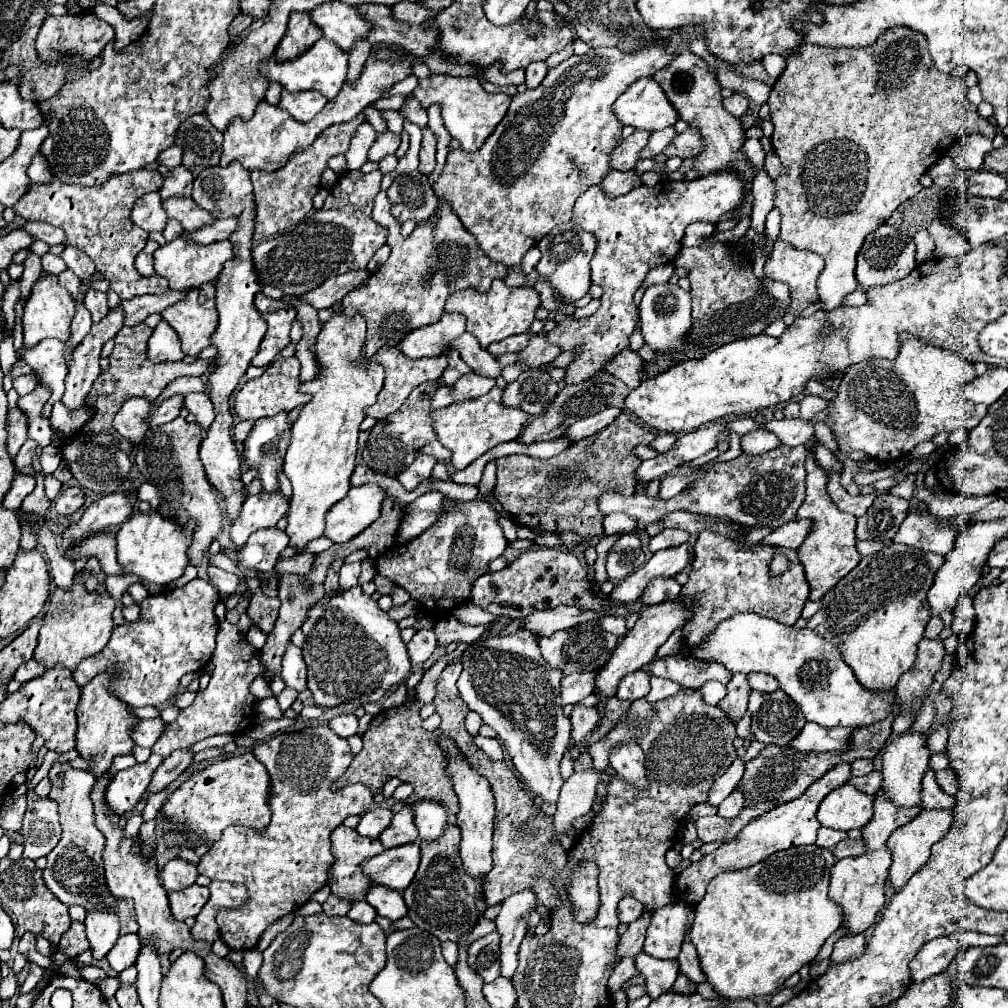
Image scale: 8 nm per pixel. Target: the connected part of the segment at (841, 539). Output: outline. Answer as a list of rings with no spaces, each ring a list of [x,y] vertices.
[[[816,437],[806,441],[806,499],[802,503],[802,507],[796,513],[796,519],[810,519],[812,527],[808,537],[804,539],[804,543],[798,549],[798,559],[804,567],[808,585],[810,585],[810,599],[818,601],[826,591],[830,591],[844,575],[848,575],[850,569],[854,569],[860,561],[860,553],[856,551],[856,517],[850,513],[840,511],[834,501],[830,499],[828,491],[826,491],[826,483],[828,483],[828,471],[822,469],[814,455],[812,455],[812,447],[816,443]]]

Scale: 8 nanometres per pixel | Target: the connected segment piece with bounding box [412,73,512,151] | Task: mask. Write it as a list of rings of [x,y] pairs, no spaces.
[[[438,73],[420,79],[412,95],[420,101],[424,109],[428,109],[430,105],[440,105],[444,127],[448,129],[452,139],[460,141],[464,151],[478,151],[478,147],[482,147],[482,143],[492,135],[496,125],[506,115],[512,99],[506,93],[484,91],[476,77],[452,77],[452,75],[438,75]]]

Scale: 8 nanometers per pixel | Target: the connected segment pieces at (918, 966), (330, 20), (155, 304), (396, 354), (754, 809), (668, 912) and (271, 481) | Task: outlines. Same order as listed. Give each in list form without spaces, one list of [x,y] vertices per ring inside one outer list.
[[[956,931],[952,935],[936,937],[928,941],[916,957],[910,961],[910,975],[912,981],[922,981],[930,975],[944,973],[948,965],[966,949],[966,947],[986,947],[1004,943],[998,935],[984,935],[984,933],[970,933],[970,931]]]
[[[330,1],[312,11],[314,23],[324,31],[324,37],[336,41],[342,51],[350,51],[358,39],[366,39],[372,29],[370,21],[352,5]]]
[[[112,289],[108,291],[108,305],[110,309],[118,309],[122,307],[122,311],[126,313],[124,315],[124,325],[126,327],[134,327],[138,323],[142,323],[148,315],[152,313],[162,313],[166,307],[174,305],[178,299],[182,299],[186,295],[186,291],[172,291],[168,289],[166,293],[162,295],[142,295],[138,299],[120,299]]]
[[[382,347],[378,349],[378,353],[372,357],[372,361],[380,363],[386,369],[386,379],[384,379],[384,387],[378,393],[378,401],[376,405],[372,405],[370,409],[366,409],[368,417],[374,419],[384,419],[390,413],[400,409],[400,403],[404,403],[404,399],[412,393],[414,387],[418,387],[418,383],[426,383],[426,381],[438,381],[446,369],[446,357],[438,355],[438,357],[430,357],[430,359],[410,359],[406,355],[402,355],[396,347]]]
[[[754,803],[750,807],[744,807],[742,813],[728,821],[728,819],[722,819],[720,815],[712,815],[712,817],[700,817],[694,821],[696,825],[696,831],[698,831],[698,837],[704,841],[704,843],[710,843],[710,841],[730,841],[734,839],[734,835],[746,825],[750,823],[752,819],[756,819],[758,815],[762,815],[762,811],[766,809],[772,809],[774,803]]]
[[[670,903],[658,909],[646,931],[644,951],[656,959],[676,959],[692,919],[694,907],[686,903]]]
[[[286,413],[258,419],[244,441],[244,463],[260,473],[264,491],[278,491],[278,471],[288,449],[290,423]]]

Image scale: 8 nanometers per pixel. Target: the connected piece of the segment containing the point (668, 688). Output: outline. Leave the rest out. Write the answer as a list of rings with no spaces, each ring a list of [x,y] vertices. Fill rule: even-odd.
[[[651,676],[650,687],[650,692],[645,696],[645,699],[651,703],[675,695],[680,689],[684,688],[674,681],[656,676]]]

